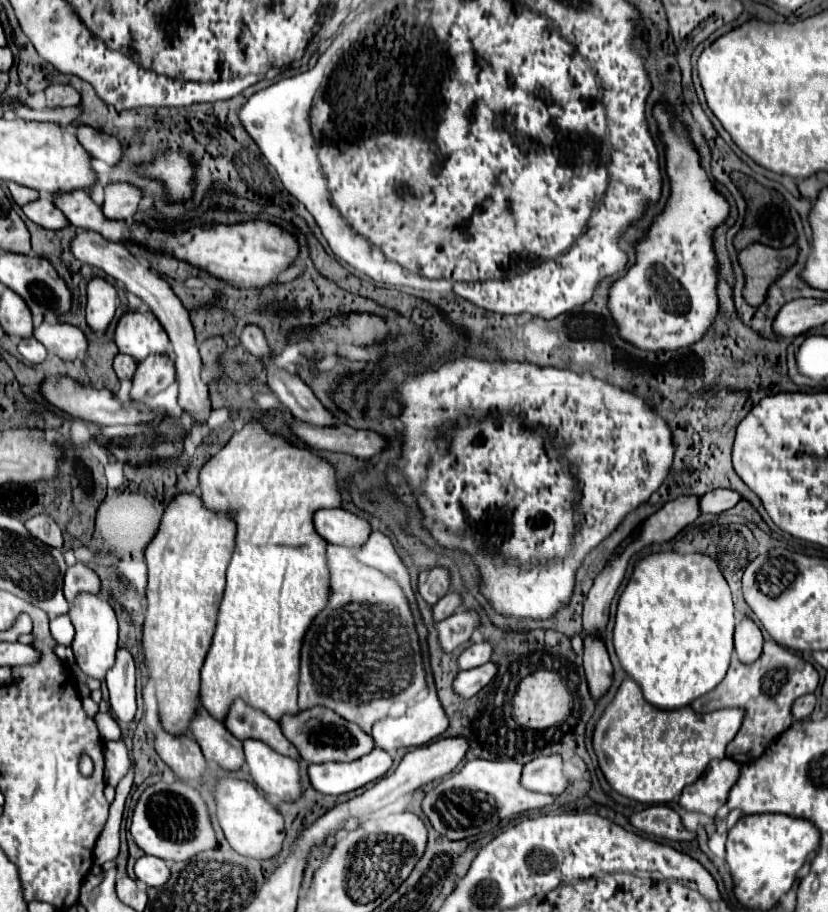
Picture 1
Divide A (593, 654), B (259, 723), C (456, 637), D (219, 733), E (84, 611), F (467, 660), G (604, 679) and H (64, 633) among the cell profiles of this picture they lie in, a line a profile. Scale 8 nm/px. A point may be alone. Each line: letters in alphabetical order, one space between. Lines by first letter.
A G
B
C
D
E
F
H

